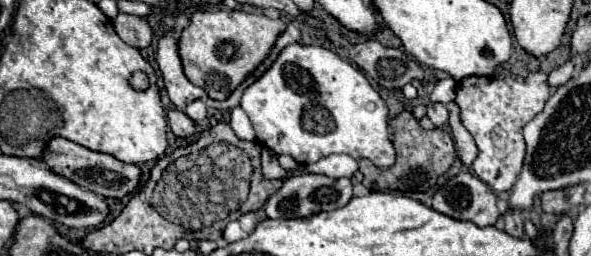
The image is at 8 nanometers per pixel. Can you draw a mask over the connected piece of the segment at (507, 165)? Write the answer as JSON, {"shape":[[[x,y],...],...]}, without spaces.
{"shape":[[[529,73],[525,81],[517,81],[515,77],[465,77],[457,83],[457,105],[461,109],[461,123],[473,135],[479,155],[473,161],[473,173],[491,185],[495,191],[509,191],[523,167],[525,159],[525,141],[523,141],[523,127],[543,111],[545,101],[549,97],[549,85],[545,73]]]}

